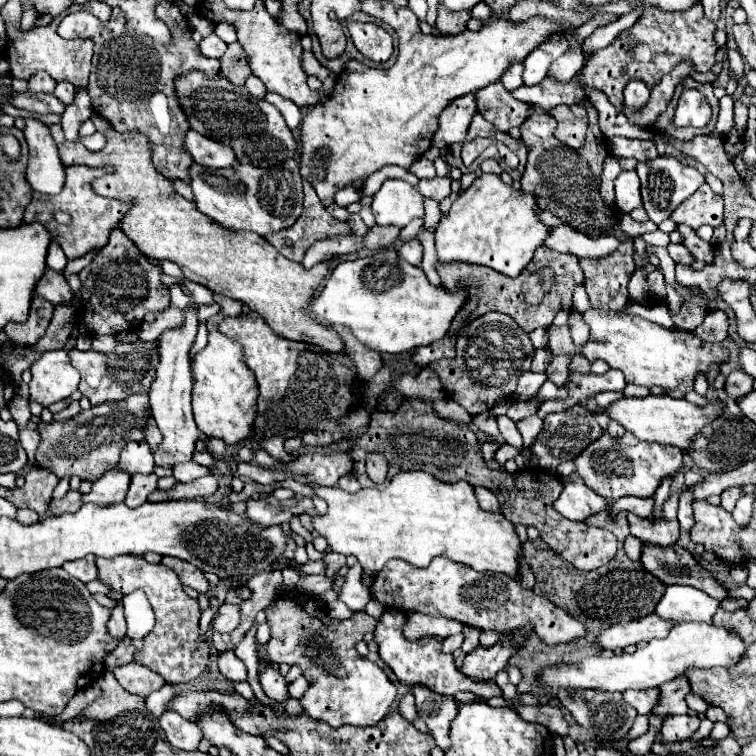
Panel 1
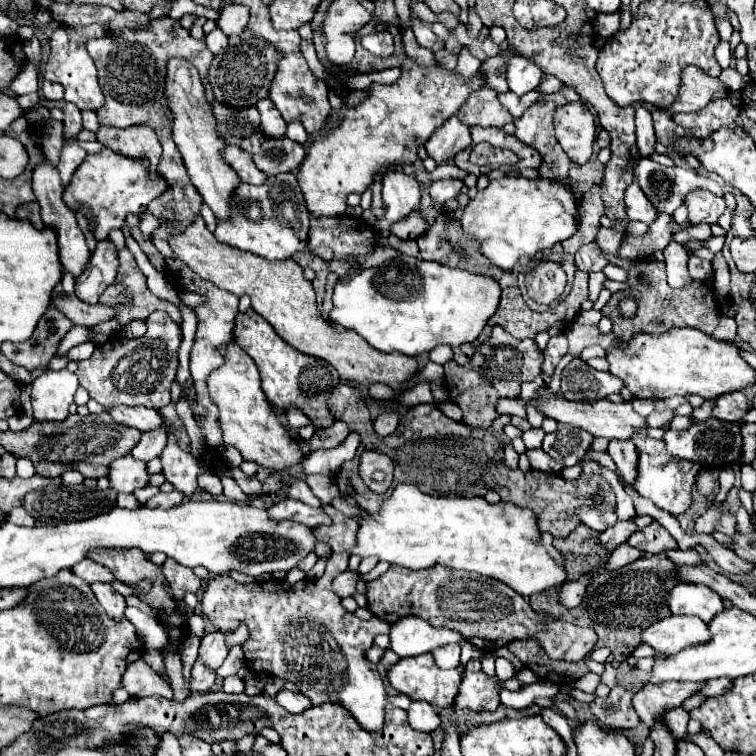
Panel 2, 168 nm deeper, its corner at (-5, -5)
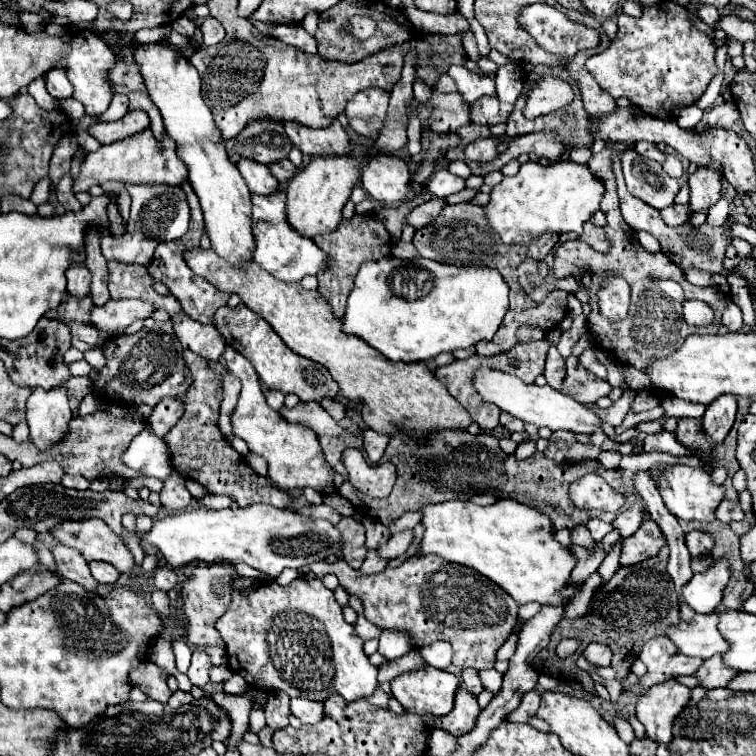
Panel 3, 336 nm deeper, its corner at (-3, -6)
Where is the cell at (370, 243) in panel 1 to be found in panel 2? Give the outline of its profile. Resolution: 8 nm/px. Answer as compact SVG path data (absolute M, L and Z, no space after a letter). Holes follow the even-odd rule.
M415 210L407 218L403 218L401 222L395 222L391 226L391 232L401 240L415 240L425 232L425 228L427 228L427 224L425 224L423 214L419 210Z

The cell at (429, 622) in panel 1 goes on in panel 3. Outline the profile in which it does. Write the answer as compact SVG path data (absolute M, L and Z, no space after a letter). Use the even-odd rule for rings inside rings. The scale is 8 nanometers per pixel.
M383 631L379 637L379 653L385 659L397 659L413 651L411 637L403 635L403 631Z

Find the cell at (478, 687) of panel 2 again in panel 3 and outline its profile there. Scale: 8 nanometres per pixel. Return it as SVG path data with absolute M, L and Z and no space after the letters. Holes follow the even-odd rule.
M459 689L455 695L453 711L447 713L445 717L437 717L435 727L451 731L453 735L465 735L475 727L479 713L481 707L477 703L477 697L467 689Z

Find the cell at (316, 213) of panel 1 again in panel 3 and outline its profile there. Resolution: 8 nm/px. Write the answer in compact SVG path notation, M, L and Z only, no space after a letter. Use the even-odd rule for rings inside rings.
M355 215L353 219L343 219L339 223L339 227L335 229L335 233L331 231L327 235L317 235L317 237L313 237L313 241L329 255L329 269L325 269L317 275L317 279L319 279L317 291L333 307L333 315L337 319L341 319L345 315L345 301L353 287L353 279L359 271L359 265L365 259L375 261L381 257L389 257L391 255L391 237L389 237L387 229L375 219L375 215Z

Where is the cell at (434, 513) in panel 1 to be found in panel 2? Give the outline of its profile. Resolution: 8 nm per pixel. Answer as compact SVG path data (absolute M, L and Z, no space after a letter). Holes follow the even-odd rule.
M399 484L379 514L361 522L353 554L377 556L411 570L443 564L479 572L509 584L517 594L531 596L567 580L565 568L545 550L537 516L511 502L489 504L485 498L437 498L421 494L417 486Z

